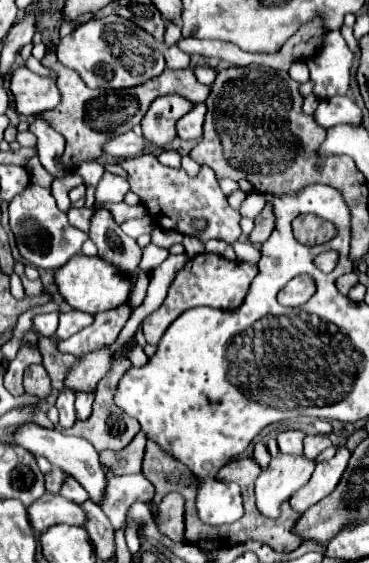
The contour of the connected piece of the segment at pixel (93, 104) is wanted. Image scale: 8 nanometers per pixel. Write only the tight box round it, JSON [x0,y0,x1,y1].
[42,42,210,172]

